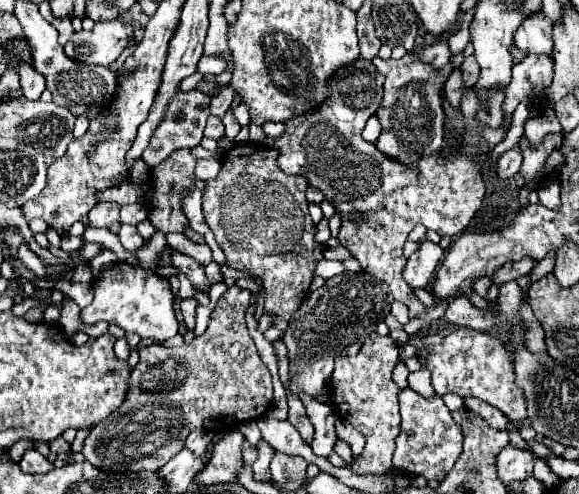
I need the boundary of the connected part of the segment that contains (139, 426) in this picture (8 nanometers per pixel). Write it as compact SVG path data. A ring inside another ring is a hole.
M231 286L219 298L205 334L179 348L145 346L139 364L131 372L129 398L125 398L115 416L101 422L85 438L85 460L107 472L155 472L185 448L185 438L191 430L217 430L233 408L267 410L273 400L271 374L249 336L245 324L247 306L249 290ZM155 386L165 388L155 392Z

